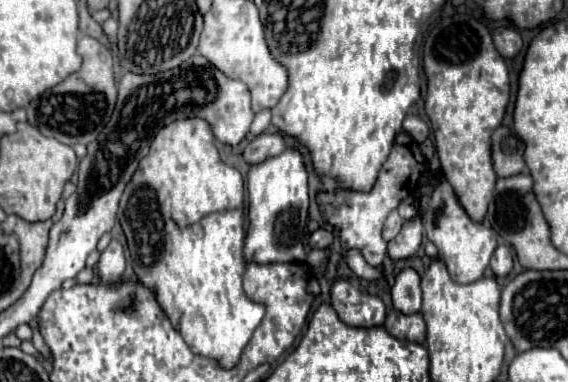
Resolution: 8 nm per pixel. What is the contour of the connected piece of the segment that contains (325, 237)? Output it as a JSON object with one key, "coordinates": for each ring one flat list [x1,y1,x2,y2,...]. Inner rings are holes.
{"coordinates":[[318,228,316,232,312,232,310,236,310,248,328,248,332,244,332,232]]}

